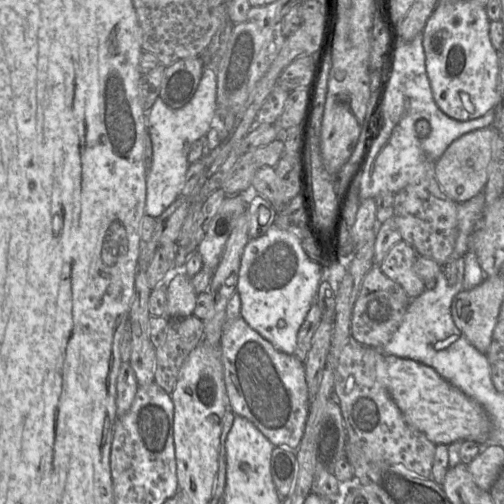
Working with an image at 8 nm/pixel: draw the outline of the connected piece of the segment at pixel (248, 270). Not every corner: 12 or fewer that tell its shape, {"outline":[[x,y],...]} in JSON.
{"outline":[[275,223],[245,246],[241,317],[295,355],[323,269]]}

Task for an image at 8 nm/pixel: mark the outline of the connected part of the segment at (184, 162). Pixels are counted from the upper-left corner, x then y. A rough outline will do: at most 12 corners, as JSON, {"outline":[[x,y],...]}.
{"outline":[[205,66],[196,92],[147,112],[152,156],[145,214],[180,196],[191,145],[211,129],[217,76]]}

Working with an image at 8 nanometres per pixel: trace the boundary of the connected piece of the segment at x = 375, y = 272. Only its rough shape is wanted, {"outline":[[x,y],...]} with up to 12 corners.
{"outline":[[374,265],[353,307],[351,337],[382,349],[410,300]]}

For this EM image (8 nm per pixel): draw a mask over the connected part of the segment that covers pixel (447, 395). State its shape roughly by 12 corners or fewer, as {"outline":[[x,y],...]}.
{"outline":[[385,355],[388,391],[434,444],[488,441],[483,407],[432,367]]}

